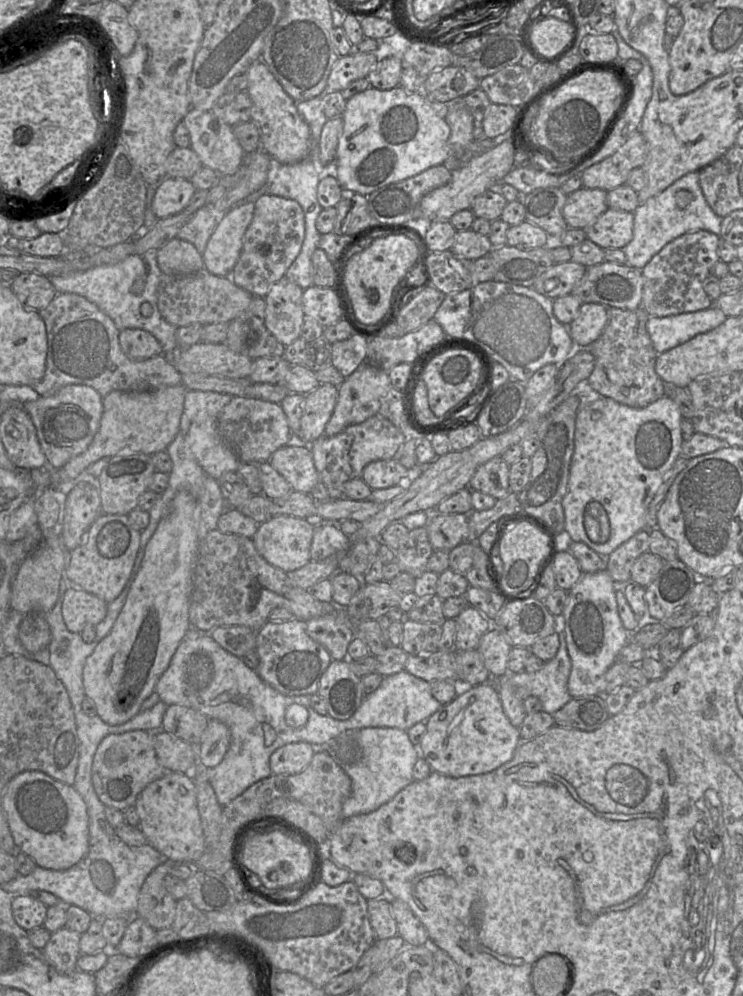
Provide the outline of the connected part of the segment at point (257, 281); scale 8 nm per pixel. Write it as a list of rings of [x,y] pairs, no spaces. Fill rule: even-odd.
[[[265,193],[255,202],[254,215],[243,238],[240,257],[230,274],[233,282],[254,296],[265,297],[298,256],[305,237],[305,216],[300,204]]]

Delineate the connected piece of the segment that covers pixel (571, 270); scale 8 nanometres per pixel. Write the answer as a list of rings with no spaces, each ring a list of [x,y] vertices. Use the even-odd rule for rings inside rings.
[[[568,261],[554,264],[534,282],[533,288],[552,300],[570,294],[582,279],[587,267]]]

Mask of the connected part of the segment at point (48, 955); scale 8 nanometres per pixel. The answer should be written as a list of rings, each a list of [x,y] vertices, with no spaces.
[[[66,927],[51,933],[42,951],[47,963],[58,973],[68,975],[76,971],[77,960],[80,957],[80,936],[81,934]]]

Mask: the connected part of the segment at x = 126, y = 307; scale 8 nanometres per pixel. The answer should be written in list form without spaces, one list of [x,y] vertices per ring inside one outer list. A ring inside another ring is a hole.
[[[149,249],[143,254],[133,254],[115,265],[103,265],[72,275],[49,277],[58,293],[75,293],[88,299],[108,315],[119,331],[127,328],[138,328],[150,332],[162,345],[165,352],[178,352],[176,341],[177,327],[168,323],[160,314],[157,306],[157,291],[163,274],[157,263],[158,250]],[[139,277],[146,277],[145,287],[141,294],[135,295],[131,287]],[[149,302],[153,307],[150,317],[143,317],[140,306]]]

